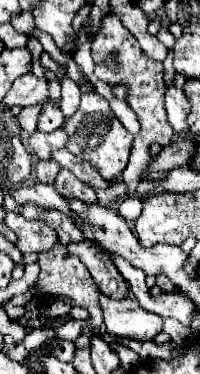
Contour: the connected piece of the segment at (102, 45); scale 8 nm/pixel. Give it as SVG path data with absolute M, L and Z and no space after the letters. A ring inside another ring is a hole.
M104 16L102 20L102 26L100 30L96 32L94 36L94 42L92 42L92 58L96 62L96 70L94 74L104 80L106 84L114 86L114 84L124 84L128 86L128 104L132 106L132 110L138 114L138 122L140 122L140 132L136 134L134 138L134 146L132 146L132 154L130 154L130 162L122 174L122 178L130 184L130 196L136 192L136 186L138 186L138 176L140 176L140 170L144 170L144 166L148 164L148 156L150 156L150 144L152 142L158 142L162 146L166 146L174 132L172 132L172 126L168 126L168 120L166 120L166 110L164 110L164 80L162 80L162 62L156 62L152 58L148 58L138 40L128 32L128 28L122 24L120 18L116 16ZM112 54L118 54L118 66L116 68L106 68L104 66L104 60Z

